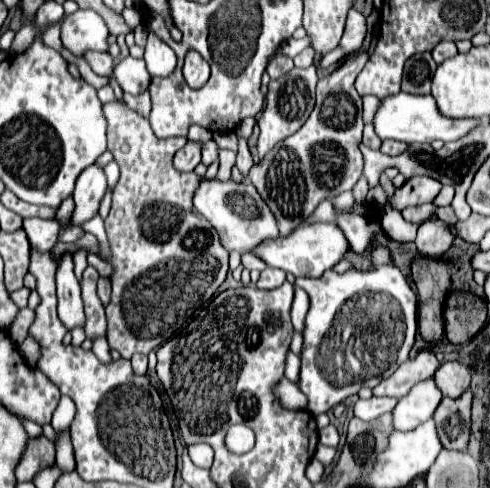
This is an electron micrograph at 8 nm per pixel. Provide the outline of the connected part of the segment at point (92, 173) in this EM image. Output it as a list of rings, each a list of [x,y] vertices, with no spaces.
[[[91,164],[89,168],[83,170],[83,174],[79,174],[75,184],[73,192],[75,210],[71,214],[71,226],[81,226],[83,222],[97,216],[105,192],[107,192],[107,180],[103,168]]]

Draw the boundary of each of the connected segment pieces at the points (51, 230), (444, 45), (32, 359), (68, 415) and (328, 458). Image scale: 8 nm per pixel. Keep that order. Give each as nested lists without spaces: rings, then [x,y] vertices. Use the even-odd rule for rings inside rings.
[[[25,218],[23,228],[29,236],[31,246],[35,246],[35,248],[55,248],[59,244],[61,224],[57,218],[53,218],[53,220]]]
[[[439,42],[437,46],[435,46],[435,50],[433,50],[433,60],[437,62],[437,64],[441,64],[443,60],[447,60],[447,58],[451,58],[451,56],[455,56],[457,54],[457,46],[453,44],[453,42]]]
[[[27,336],[25,342],[19,346],[19,352],[23,354],[23,358],[25,358],[31,366],[35,366],[35,364],[39,362],[39,352],[41,352],[41,348],[39,348],[39,344],[37,344],[35,338]]]
[[[61,396],[61,402],[57,406],[57,410],[53,412],[53,420],[51,426],[55,430],[67,430],[71,426],[71,420],[75,416],[75,404],[69,396]]]
[[[319,444],[319,446],[317,446],[317,450],[315,450],[315,458],[317,458],[317,460],[321,460],[325,466],[329,466],[329,464],[333,462],[335,454],[337,454],[337,448],[323,446],[323,444]]]

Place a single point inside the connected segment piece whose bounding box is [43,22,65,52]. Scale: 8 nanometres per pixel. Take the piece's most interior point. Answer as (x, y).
(51, 37)

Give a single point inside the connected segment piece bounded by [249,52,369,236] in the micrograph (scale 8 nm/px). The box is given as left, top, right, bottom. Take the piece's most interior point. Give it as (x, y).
(323, 159)

